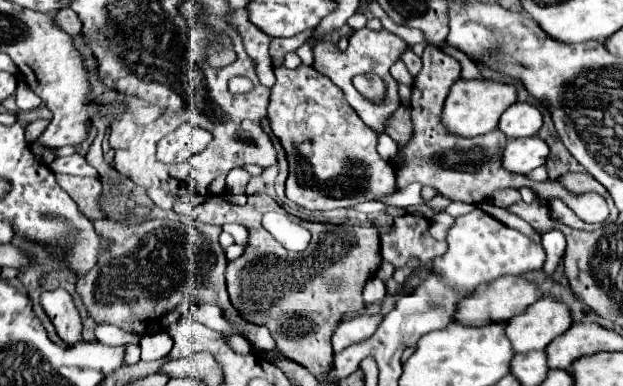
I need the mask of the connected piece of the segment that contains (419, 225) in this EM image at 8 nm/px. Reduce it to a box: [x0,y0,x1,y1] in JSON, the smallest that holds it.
[380,214,446,268]

